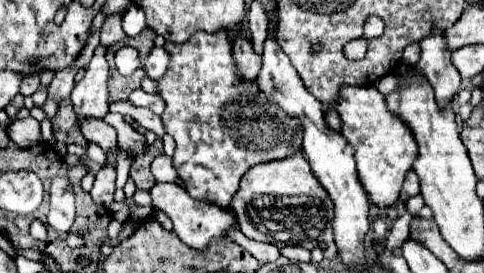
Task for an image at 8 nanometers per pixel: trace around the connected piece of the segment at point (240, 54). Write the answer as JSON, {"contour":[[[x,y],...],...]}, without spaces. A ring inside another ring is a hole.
{"contour":[[[238,33],[238,35],[234,37],[232,53],[234,53],[236,71],[238,71],[240,79],[244,79],[244,81],[254,81],[256,75],[258,75],[258,71],[260,71],[260,67],[262,67],[262,57],[252,51],[252,45],[250,45],[248,37],[244,37],[242,33]]]}

